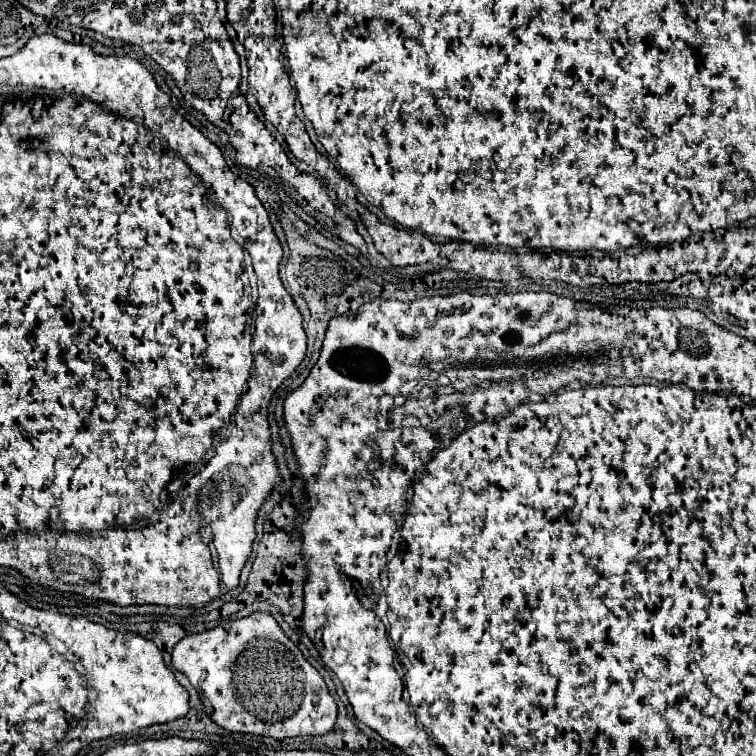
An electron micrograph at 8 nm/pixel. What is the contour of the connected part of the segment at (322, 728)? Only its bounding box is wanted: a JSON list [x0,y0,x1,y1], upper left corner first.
[172,612,338,740]

